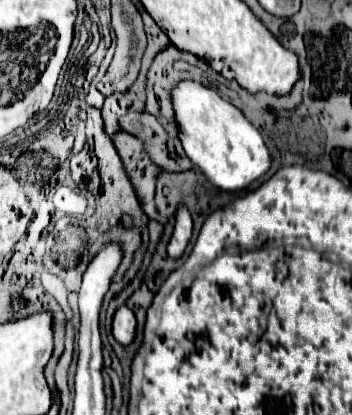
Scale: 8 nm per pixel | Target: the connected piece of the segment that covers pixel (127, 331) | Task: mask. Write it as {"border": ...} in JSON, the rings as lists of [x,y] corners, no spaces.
{"border":[[[120,307],[114,313],[114,321],[112,321],[112,335],[120,345],[128,345],[134,339],[134,331],[136,331],[136,317],[128,307]]]}

